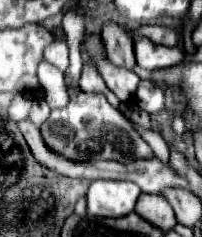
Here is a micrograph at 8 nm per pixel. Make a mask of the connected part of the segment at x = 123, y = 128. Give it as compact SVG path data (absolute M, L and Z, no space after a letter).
M98 92L72 96L66 108L52 110L50 118L40 126L40 132L52 150L70 160L116 160L130 164L138 158L150 158L150 154L154 154L134 130L132 122L114 106L110 106L106 96Z

